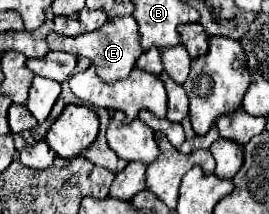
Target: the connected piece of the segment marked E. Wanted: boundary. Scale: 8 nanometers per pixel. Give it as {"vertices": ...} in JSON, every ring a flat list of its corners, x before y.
{"vertices":[[123,16,123,18,113,18,113,20,107,20,105,26,101,26,99,30,93,30,93,32,85,32,85,34,79,34,79,36,59,36,59,34,49,34,47,36,47,44,49,44,49,50,57,50,57,52,69,52,73,56,83,56,87,58,95,70,97,70,97,76,103,80,103,82,117,82,117,80,123,80,129,76,129,72,133,70,137,58,141,56,141,46,139,46,139,40,137,40,137,22,133,16]]}

